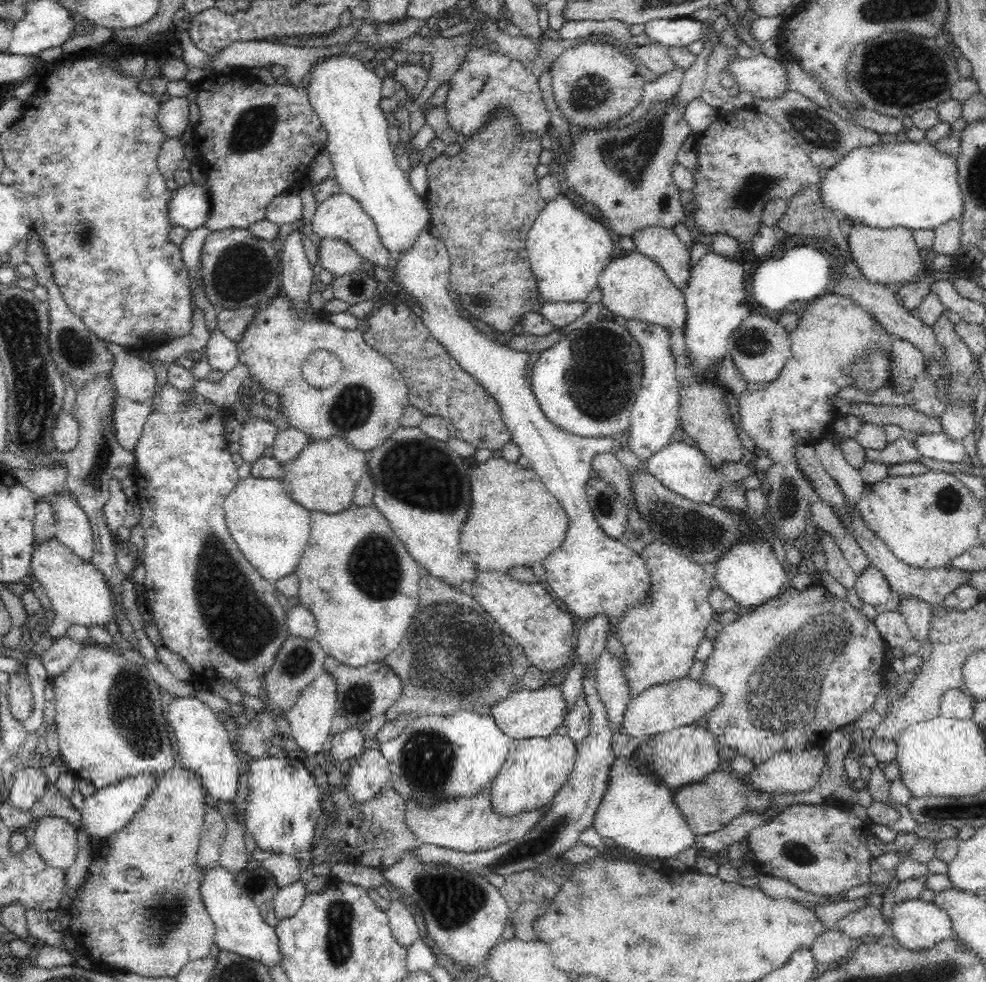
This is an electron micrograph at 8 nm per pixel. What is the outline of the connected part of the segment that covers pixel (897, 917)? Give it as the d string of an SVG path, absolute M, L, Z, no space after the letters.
M921 899L895 905L889 933L910 951L928 950L941 940L953 938L948 913Z

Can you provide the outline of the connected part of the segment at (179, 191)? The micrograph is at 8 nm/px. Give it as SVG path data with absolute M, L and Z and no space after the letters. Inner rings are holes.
M190 182L172 191L167 207L171 228L184 227L192 231L208 219L210 197L205 187Z

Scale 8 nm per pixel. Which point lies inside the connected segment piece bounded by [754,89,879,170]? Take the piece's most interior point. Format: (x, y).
(826, 137)

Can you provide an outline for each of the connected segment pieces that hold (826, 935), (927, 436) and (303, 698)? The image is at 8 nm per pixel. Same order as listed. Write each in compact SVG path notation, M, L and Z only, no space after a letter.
M838 928L825 930L811 944L811 951L817 963L837 966L850 950L851 938Z
M922 432L916 434L914 446L921 456L940 460L940 462L964 462L966 454L964 445L947 437L943 432Z
M323 671L311 685L308 685L300 693L299 700L292 708L284 712L283 716L291 731L290 743L292 747L300 749L306 755L322 752L324 743L332 737L332 723L337 716L337 694L334 679L326 671Z

